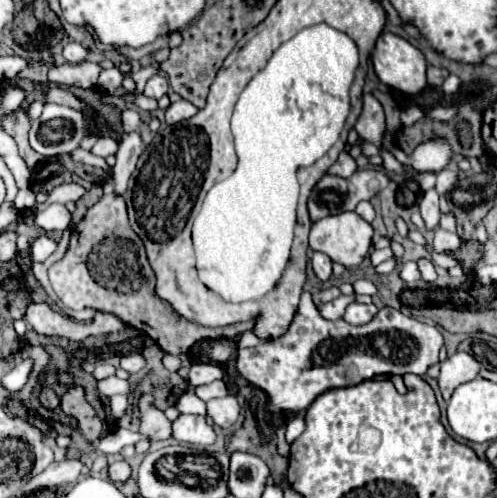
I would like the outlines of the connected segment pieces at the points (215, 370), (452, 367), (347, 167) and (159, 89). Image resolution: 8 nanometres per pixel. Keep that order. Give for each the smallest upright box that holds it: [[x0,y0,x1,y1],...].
[[190,363,224,387],[438,351,480,401],[328,151,358,177],[144,73,168,99]]

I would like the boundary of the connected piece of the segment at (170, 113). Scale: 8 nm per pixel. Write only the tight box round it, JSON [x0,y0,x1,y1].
[166,99,198,125]

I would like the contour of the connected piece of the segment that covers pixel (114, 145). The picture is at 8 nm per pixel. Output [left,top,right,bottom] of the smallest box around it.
[92,137,120,157]

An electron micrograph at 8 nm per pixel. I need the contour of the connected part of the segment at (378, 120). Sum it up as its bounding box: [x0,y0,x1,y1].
[354,93,384,147]

